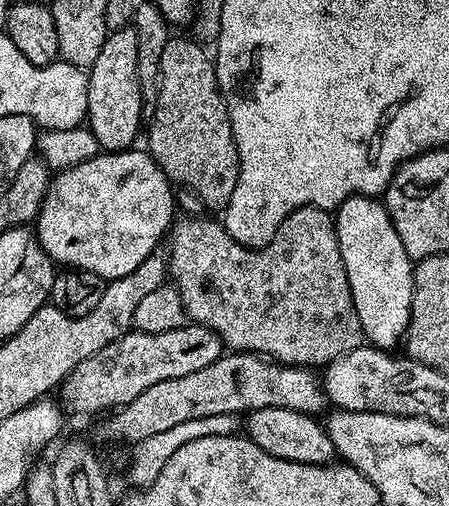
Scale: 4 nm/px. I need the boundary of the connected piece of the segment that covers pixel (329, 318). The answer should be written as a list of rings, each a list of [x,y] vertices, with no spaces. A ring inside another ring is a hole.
[[[306,206],[297,208],[286,220],[277,227],[277,232],[271,238],[271,242],[263,249],[244,248],[235,238],[227,234],[224,223],[213,220],[204,220],[201,214],[193,214],[187,220],[178,219],[170,227],[167,233],[167,259],[169,262],[168,279],[172,287],[181,295],[181,301],[185,307],[186,317],[192,323],[202,324],[207,330],[211,330],[221,339],[226,349],[234,352],[252,352],[255,356],[266,357],[276,363],[286,366],[324,366],[330,364],[335,358],[347,354],[351,350],[362,347],[365,340],[365,331],[361,329],[359,314],[355,310],[355,302],[351,294],[351,286],[347,282],[347,270],[343,266],[343,254],[339,250],[339,238],[334,217],[326,209]]]

